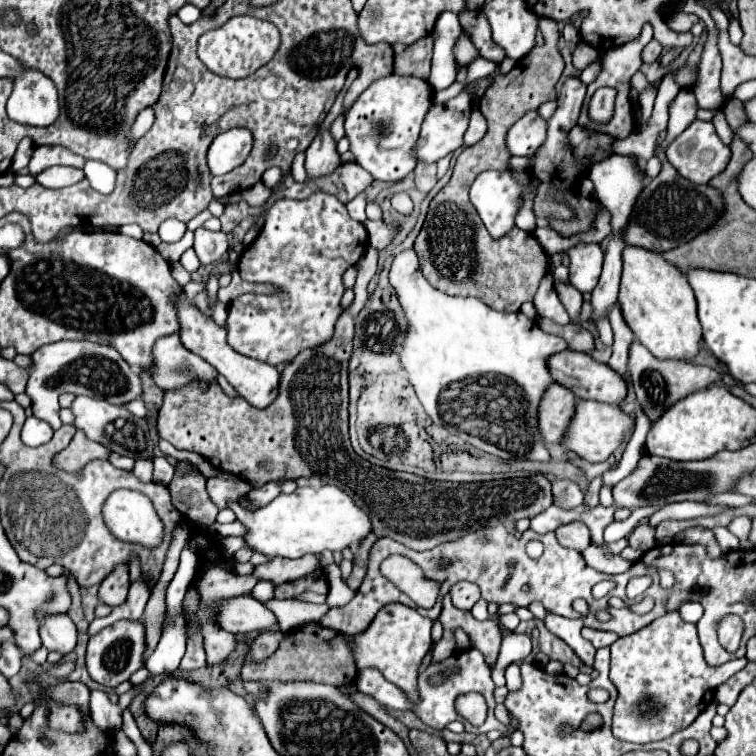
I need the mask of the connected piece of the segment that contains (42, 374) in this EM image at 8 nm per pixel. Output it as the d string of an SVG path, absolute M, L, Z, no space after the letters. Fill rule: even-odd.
M57 341L39 347L31 355L29 379L25 393L31 397L31 409L37 419L47 421L53 429L61 427L59 419L59 395L87 395L93 399L105 399L113 405L123 405L141 395L141 377L133 371L111 345L87 343L87 341Z

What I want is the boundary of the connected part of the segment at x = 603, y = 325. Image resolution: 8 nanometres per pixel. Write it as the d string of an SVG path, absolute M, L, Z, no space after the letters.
M608 318L601 319L597 322L599 338L605 346L613 344L613 331Z

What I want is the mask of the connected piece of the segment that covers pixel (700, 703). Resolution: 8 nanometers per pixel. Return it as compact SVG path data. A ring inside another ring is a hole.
M677 611L655 619L641 631L621 637L611 645L611 671L609 679L617 687L619 695L613 709L613 735L629 743L653 743L671 737L673 733L689 727L697 715L713 701L715 687L725 683L731 675L741 671L747 659L733 659L721 667L709 667L703 659L703 649L697 639L697 629L693 623L685 623Z

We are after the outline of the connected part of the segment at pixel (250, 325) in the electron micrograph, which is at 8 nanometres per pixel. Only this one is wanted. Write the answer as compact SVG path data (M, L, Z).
M327 193L303 201L275 201L257 239L243 251L237 269L251 283L275 283L283 295L245 293L233 299L227 311L227 341L247 357L273 367L291 363L301 351L321 347L333 337L335 323L343 313L343 273L353 267L367 249L363 223L353 221L345 205Z

